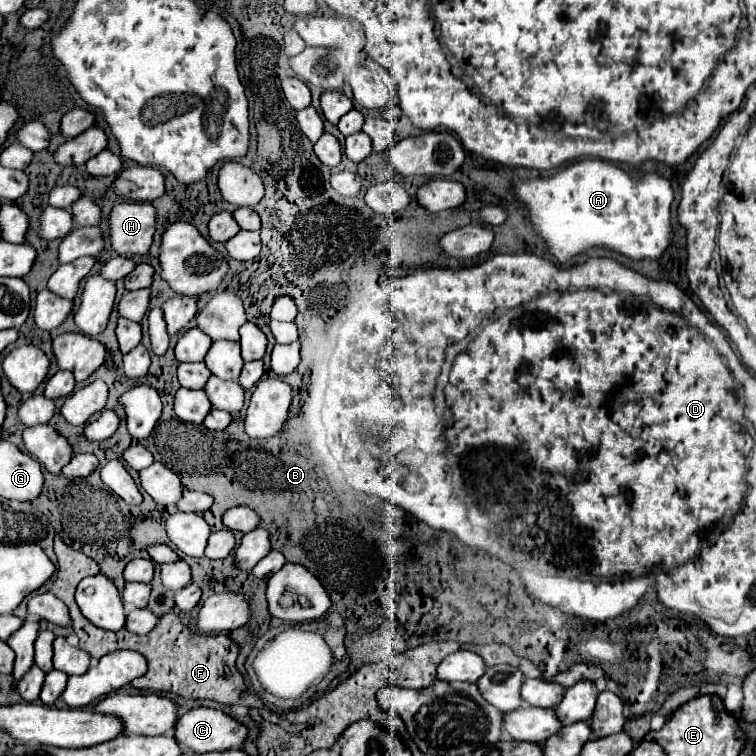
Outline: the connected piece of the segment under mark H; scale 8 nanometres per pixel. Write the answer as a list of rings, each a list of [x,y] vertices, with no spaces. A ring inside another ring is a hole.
[[[120,202],[108,216],[110,246],[120,256],[146,254],[154,240],[156,210],[152,204]]]

